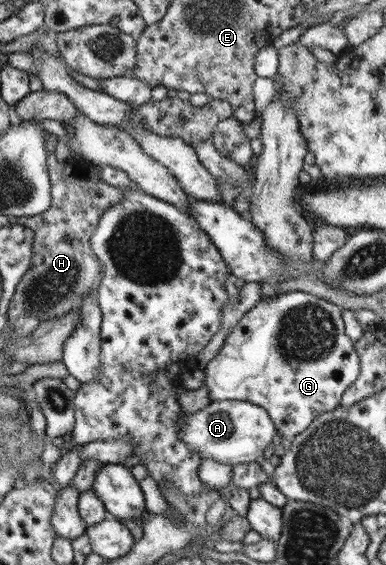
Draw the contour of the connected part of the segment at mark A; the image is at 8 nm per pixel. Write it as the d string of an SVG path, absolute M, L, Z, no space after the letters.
M244 400L210 401L194 414L184 412L182 424L179 424L177 430L179 439L195 450L200 458L230 465L250 463L262 457L264 448L270 444L275 434L268 413Z

